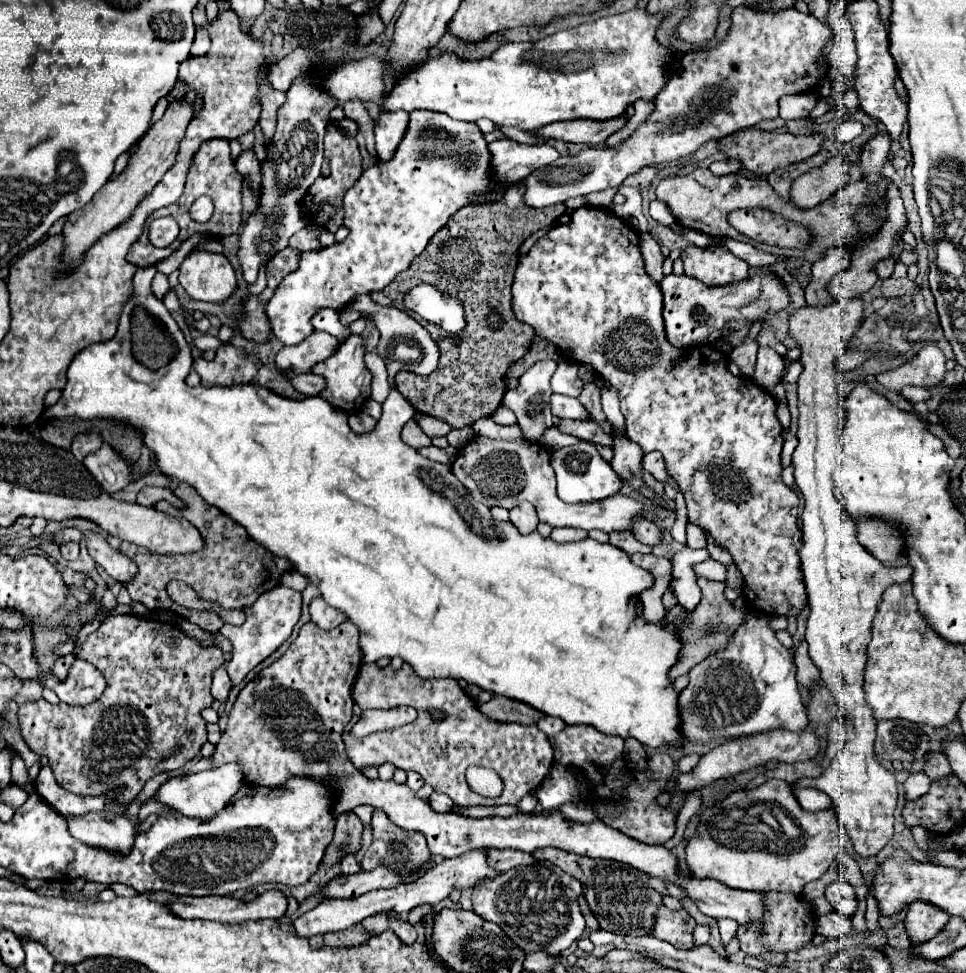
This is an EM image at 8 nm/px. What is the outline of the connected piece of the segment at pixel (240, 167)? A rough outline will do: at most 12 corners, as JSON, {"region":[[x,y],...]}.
{"region":[[253,148],[243,150],[235,168],[251,178],[255,200],[259,200],[261,162]]}

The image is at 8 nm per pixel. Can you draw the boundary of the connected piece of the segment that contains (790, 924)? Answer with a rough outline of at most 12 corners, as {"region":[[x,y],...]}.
{"region":[[765,892],[765,914],[739,924],[747,956],[791,952],[817,934],[813,904]]}

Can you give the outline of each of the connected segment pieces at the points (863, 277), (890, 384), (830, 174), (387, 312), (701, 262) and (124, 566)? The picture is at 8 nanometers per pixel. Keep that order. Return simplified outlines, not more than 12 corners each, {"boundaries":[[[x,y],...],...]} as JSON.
{"boundaries":[[[889,184],[887,224],[853,252],[851,268],[827,284],[835,302],[865,294],[879,280],[905,228],[899,188]],[[929,344],[895,370],[877,374],[891,392],[935,388],[945,376],[943,352]],[[837,156],[793,182],[799,208],[821,204],[849,180],[847,156]],[[371,296],[351,308],[373,316],[389,378],[427,376],[439,346],[415,318]],[[687,246],[685,274],[707,286],[747,278],[749,266],[727,248]],[[87,532],[93,558],[113,580],[127,584],[137,564],[105,542]]]}

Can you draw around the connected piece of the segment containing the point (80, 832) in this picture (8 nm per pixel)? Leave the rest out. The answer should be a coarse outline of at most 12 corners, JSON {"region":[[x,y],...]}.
{"region":[[109,810],[65,816],[85,844],[129,852],[135,824]]}

